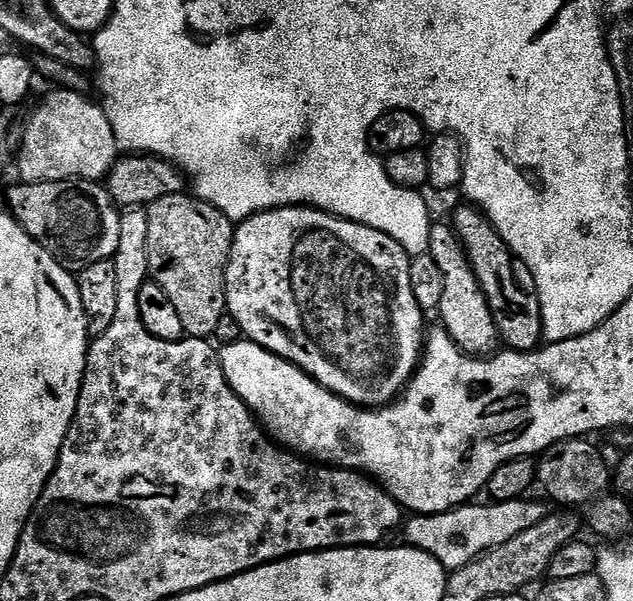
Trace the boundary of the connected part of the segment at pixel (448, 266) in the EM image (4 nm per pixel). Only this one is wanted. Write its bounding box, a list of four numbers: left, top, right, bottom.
[428,222,499,357]

